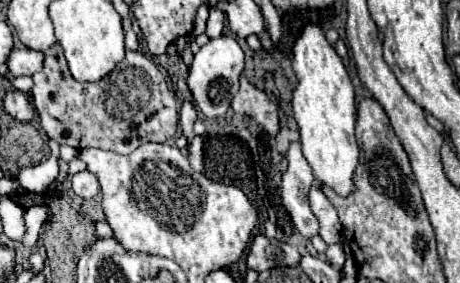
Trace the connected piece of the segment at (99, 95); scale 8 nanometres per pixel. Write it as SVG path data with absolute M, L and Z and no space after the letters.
M56 42L44 60L44 68L32 76L32 102L50 140L76 150L94 146L116 154L130 154L142 142L166 142L176 136L178 108L156 64L142 52L126 52L124 60L102 80L82 84L68 70L62 46Z

